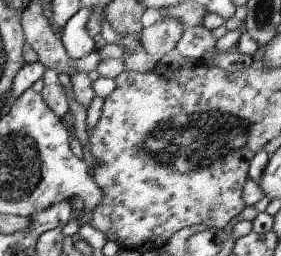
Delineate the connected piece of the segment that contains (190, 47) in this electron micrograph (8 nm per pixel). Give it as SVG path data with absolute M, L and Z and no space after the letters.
M189 26L185 27L181 37L175 43L175 49L180 58L191 57L201 62L206 54L215 49L215 38L211 35L211 30L205 27Z

